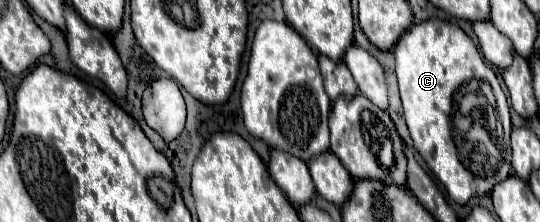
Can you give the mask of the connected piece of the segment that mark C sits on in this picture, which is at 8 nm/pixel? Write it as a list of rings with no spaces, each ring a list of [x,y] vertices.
[[[439,18],[425,20],[421,24],[411,26],[403,38],[395,44],[393,50],[397,58],[397,82],[399,82],[399,94],[403,102],[403,118],[409,128],[411,140],[415,150],[423,156],[429,170],[435,174],[435,178],[443,184],[447,196],[457,204],[467,204],[469,198],[477,194],[473,186],[473,174],[469,174],[467,168],[457,158],[457,148],[453,144],[451,136],[451,106],[453,106],[453,94],[455,90],[475,78],[475,80],[487,80],[495,94],[495,110],[499,112],[499,118],[503,122],[505,140],[511,132],[511,118],[509,118],[509,104],[501,90],[501,84],[495,76],[495,72],[485,64],[483,56],[479,54],[473,40],[455,24]]]

